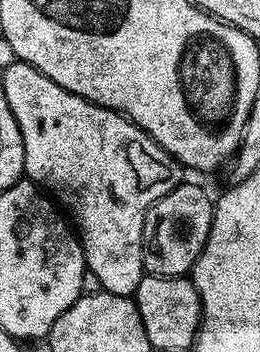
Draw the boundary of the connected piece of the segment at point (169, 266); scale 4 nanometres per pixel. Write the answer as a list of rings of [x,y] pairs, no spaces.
[[[183,182],[148,210],[142,235],[142,266],[151,276],[186,276],[208,242],[215,201],[198,184]]]

